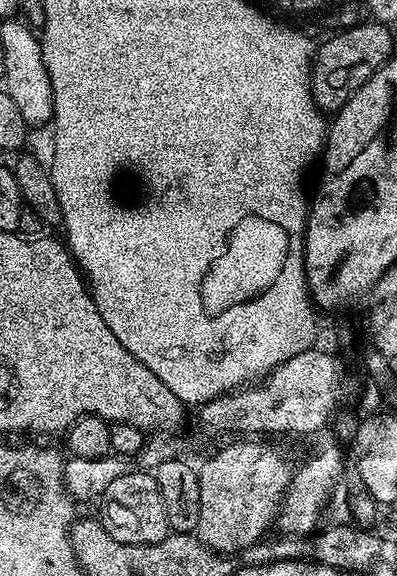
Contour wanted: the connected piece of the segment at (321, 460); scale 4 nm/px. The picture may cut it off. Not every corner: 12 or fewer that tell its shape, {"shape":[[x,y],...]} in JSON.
{"shape":[[339,443],[297,467],[280,504],[285,536],[348,516]]}

